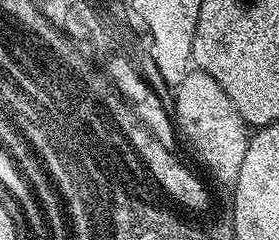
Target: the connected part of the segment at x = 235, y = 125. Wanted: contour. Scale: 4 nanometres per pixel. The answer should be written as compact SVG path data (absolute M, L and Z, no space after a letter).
M191 70L183 81L174 88L174 127L179 138L198 162L208 170L207 178L213 184L231 188L242 173L242 161L246 157L250 128L234 109L234 101L226 97L226 89L214 81L205 71Z

